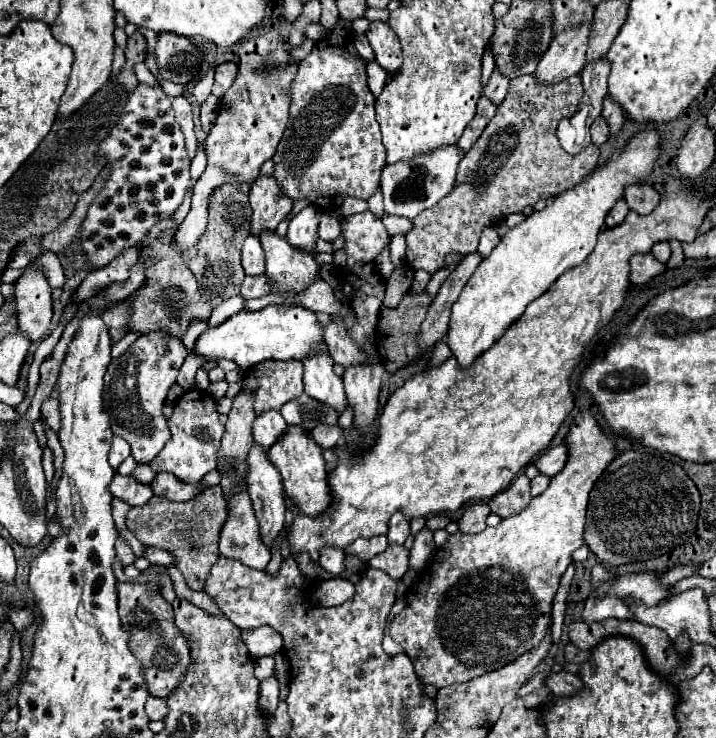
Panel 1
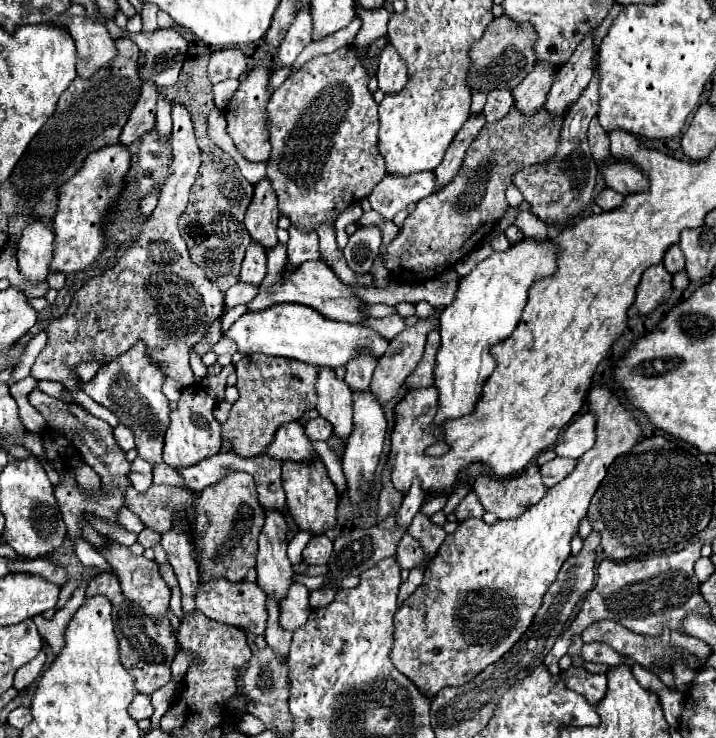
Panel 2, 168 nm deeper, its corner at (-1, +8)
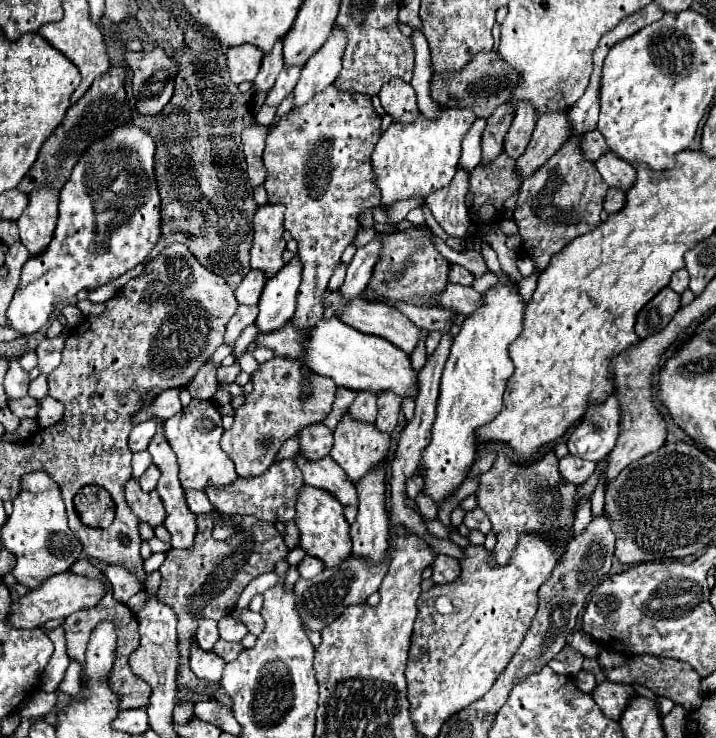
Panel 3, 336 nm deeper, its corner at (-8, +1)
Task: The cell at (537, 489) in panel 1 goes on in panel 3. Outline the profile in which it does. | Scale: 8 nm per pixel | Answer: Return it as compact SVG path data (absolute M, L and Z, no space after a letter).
M565 455L559 461L559 473L565 481L571 481L575 485L583 483L591 473L595 471L595 463L593 461L583 461L579 457L573 455Z

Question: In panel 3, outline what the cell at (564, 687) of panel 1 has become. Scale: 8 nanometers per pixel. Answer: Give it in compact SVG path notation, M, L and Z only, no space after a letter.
M601 681L597 683L597 687L593 689L593 699L599 705L599 709L609 717L619 721L623 709L627 707L629 699L635 695L631 685L619 685L613 681Z

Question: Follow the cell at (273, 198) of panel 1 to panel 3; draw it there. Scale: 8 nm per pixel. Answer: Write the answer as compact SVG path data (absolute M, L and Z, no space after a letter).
M261 205L253 217L253 247L251 247L251 267L261 269L267 277L273 277L285 263L281 259L285 251L283 239L283 205Z

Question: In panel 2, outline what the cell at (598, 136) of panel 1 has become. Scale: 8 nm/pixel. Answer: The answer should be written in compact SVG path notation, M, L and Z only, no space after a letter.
M592 118L590 128L588 128L588 144L590 144L590 152L592 152L594 160L602 160L602 158L610 156L608 134L600 128L600 122L596 118Z

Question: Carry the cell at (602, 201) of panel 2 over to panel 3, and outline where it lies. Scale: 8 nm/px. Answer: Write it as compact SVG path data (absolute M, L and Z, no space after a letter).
M609 189L605 197L605 211L617 213L623 209L623 205L625 205L625 193L621 193L619 189Z

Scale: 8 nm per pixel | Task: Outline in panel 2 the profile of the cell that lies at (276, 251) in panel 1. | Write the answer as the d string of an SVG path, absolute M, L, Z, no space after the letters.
M277 244L276 248L272 248L272 252L268 252L268 276L264 278L264 284L260 286L260 294L246 306L246 312L256 312L256 310L276 304L276 302L296 302L296 304L310 306L310 308L318 310L320 314L324 314L326 318L340 320L340 322L362 324L368 318L364 314L366 302L362 302L350 288L346 288L338 280L338 276L320 260L304 262L300 268L296 268L296 272L292 272L292 276L288 276L288 280L284 284L276 286L274 284L276 276L280 276L280 268L284 268L284 256L286 256L284 244Z

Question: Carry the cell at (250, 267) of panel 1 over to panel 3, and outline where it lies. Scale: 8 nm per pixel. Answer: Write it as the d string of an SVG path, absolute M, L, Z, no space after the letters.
M251 269L245 275L245 279L241 281L241 285L237 287L237 291L235 291L237 301L245 303L245 305L259 303L259 295L261 295L265 283L267 283L267 275L263 271L259 271L259 269Z

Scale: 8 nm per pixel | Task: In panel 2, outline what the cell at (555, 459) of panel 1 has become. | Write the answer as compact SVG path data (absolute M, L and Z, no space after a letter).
M586 412L568 424L554 450L558 456L580 458L594 444L596 444L596 416Z

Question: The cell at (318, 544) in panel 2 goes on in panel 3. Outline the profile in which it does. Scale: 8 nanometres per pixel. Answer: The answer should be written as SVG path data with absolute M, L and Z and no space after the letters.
M305 557L301 563L299 563L299 573L303 579L311 579L315 575L319 575L323 571L323 561L315 559L315 557Z

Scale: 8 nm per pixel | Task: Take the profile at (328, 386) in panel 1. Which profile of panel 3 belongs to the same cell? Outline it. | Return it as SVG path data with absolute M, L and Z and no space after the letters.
M351 415L341 417L335 429L335 445L331 457L355 483L367 471L387 457L389 433L381 433L375 423L355 423Z

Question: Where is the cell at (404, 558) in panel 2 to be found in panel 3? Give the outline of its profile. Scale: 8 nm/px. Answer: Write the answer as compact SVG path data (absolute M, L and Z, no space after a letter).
M437 555L435 557L435 563L431 563L431 581L433 583L451 583L459 577L459 561L449 557L449 555Z

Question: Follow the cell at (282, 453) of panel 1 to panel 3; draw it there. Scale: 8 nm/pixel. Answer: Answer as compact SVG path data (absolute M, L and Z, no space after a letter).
M305 485L299 491L297 497L297 515L295 523L301 533L301 547L307 551L307 555L313 555L325 563L325 567L333 567L341 563L351 553L351 537L349 537L349 523L343 515L343 505L335 495L329 491Z

